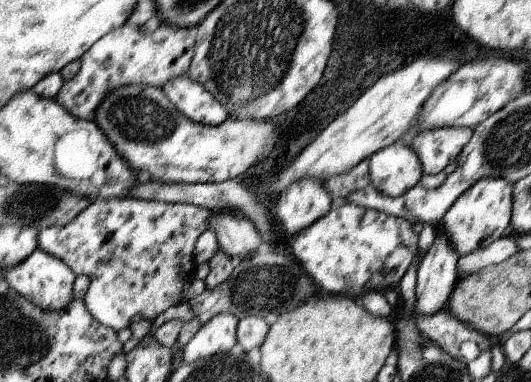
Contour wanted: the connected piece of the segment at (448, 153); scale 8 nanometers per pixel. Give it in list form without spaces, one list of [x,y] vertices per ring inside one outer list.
[[[438,127],[418,133],[411,143],[420,157],[420,163],[423,164],[423,174],[441,173],[449,163],[459,158],[463,148],[471,142],[473,134],[473,129],[468,127]]]

